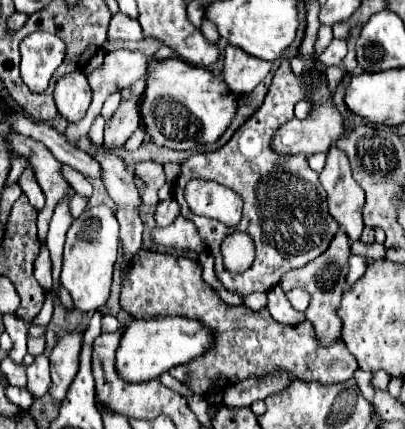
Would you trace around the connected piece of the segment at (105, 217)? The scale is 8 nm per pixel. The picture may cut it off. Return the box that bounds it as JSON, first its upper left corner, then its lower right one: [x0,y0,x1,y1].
[61,206,119,312]

